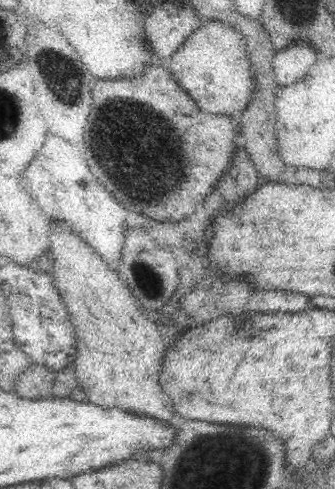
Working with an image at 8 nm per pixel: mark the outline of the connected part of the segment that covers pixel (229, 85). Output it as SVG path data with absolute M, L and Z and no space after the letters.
M203 21L172 55L168 70L174 80L188 90L200 110L208 114L241 113L254 98L256 80L246 53L246 37L222 21Z

